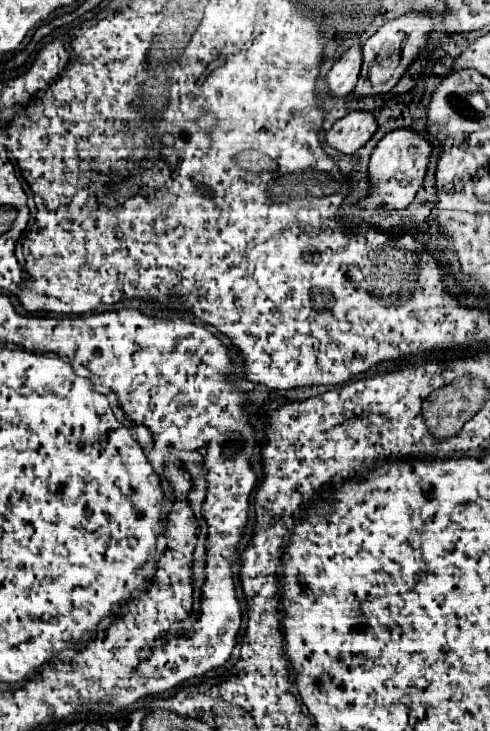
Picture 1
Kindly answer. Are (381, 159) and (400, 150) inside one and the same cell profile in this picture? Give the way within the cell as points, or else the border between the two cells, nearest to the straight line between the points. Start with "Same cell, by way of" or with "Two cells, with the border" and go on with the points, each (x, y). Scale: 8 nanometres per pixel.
Same cell, by way of (392, 160)

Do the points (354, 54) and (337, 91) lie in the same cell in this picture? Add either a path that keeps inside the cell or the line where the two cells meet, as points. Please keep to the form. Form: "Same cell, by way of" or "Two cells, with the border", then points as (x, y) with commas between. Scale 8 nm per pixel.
Same cell, by way of (339, 80), (334, 86)

